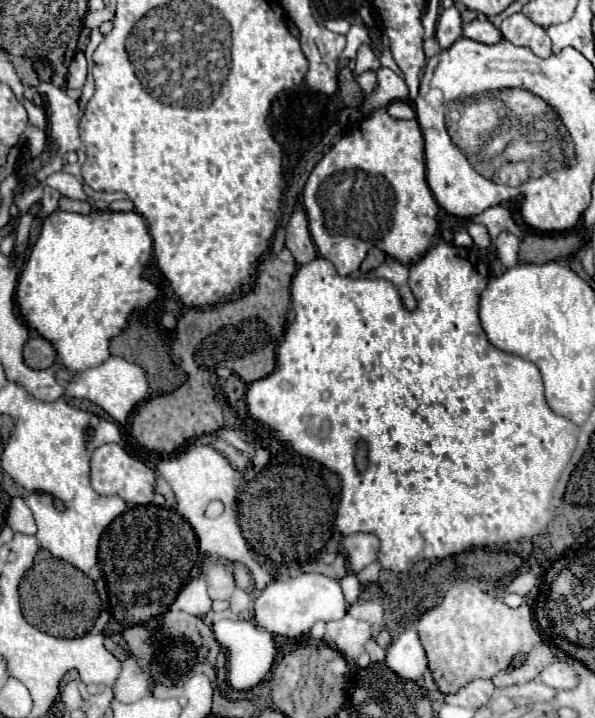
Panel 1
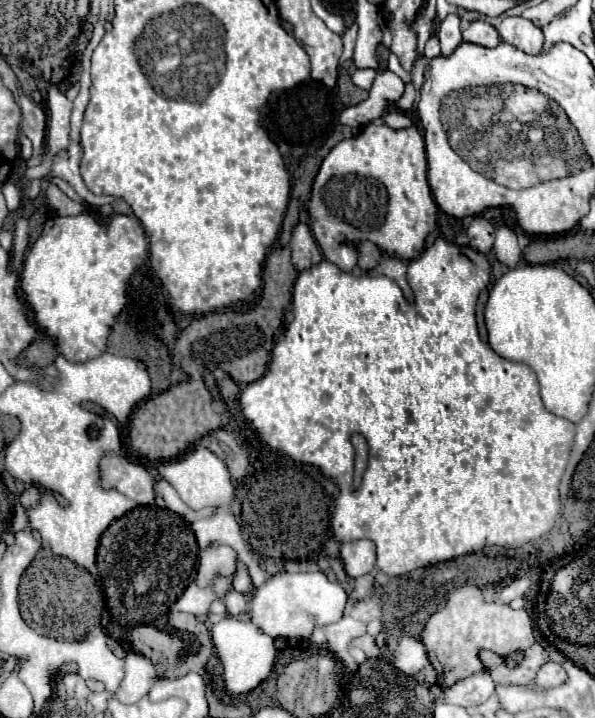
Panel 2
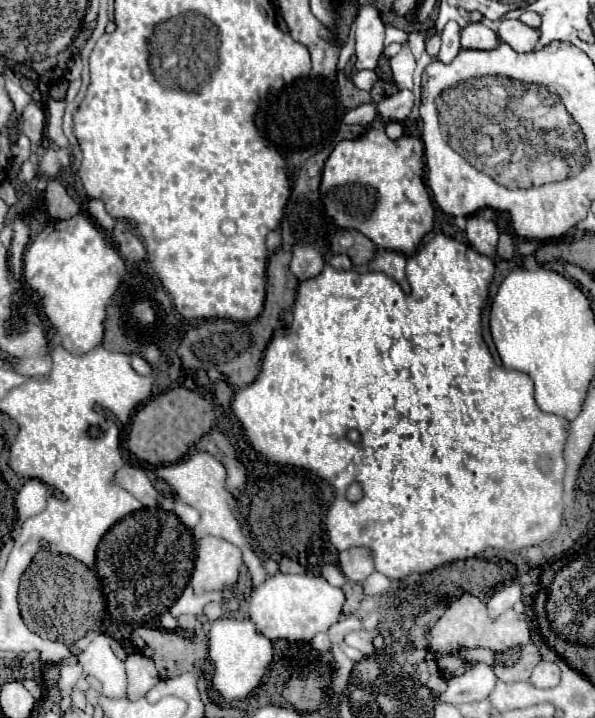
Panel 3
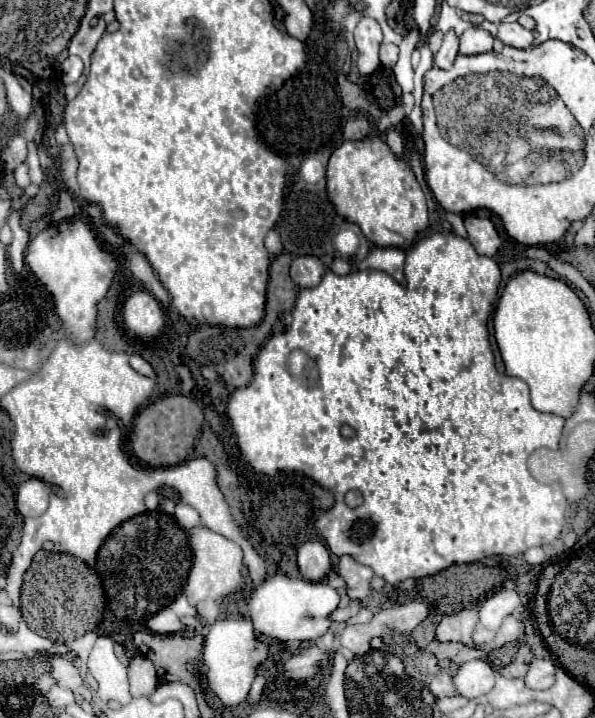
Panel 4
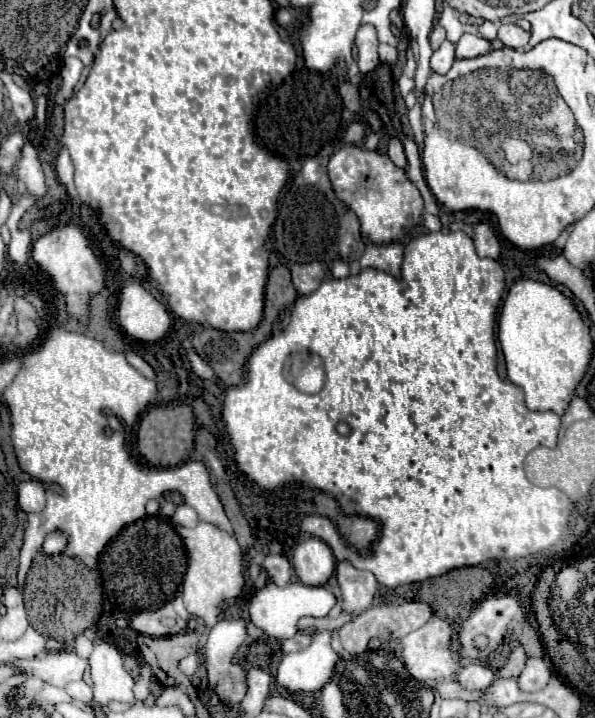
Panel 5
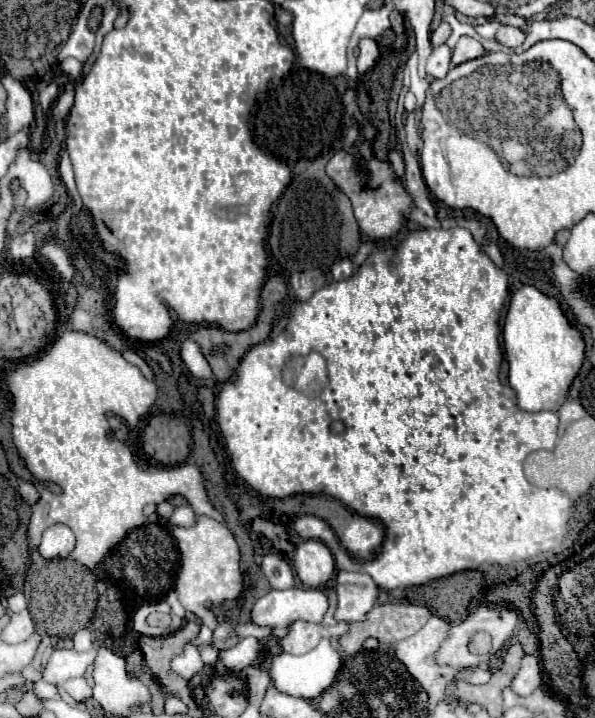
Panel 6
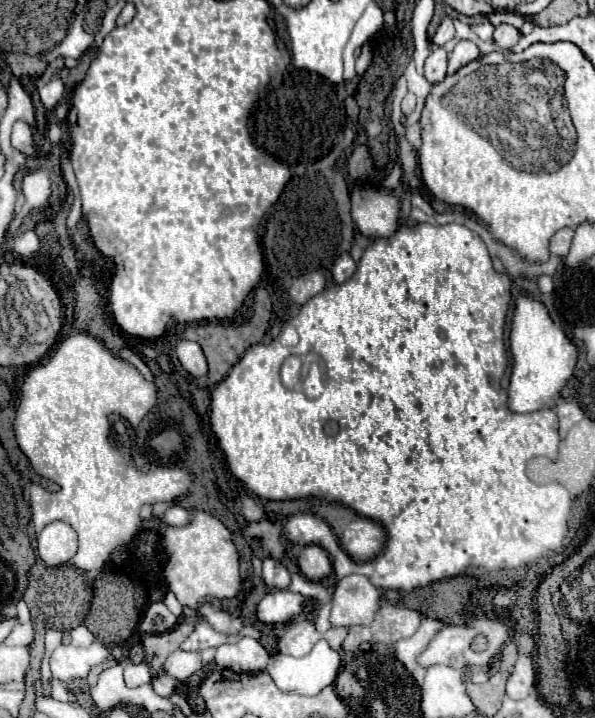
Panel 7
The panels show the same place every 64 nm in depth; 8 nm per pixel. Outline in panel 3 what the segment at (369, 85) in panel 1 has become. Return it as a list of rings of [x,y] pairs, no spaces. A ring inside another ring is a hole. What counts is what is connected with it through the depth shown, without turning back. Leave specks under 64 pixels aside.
[[[360,70],[360,72],[354,76],[354,84],[356,84],[360,90],[370,90],[376,80],[378,80],[378,76],[376,76],[374,70]]]

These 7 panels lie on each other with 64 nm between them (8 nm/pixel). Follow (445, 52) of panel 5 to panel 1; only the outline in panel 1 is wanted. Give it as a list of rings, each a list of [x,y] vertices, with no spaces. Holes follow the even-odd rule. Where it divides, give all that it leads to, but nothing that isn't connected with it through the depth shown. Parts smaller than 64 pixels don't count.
[[[452,6],[448,10],[442,10],[436,24],[436,40],[440,42],[440,48],[442,50],[450,48],[460,36],[462,36],[462,22],[458,8]]]

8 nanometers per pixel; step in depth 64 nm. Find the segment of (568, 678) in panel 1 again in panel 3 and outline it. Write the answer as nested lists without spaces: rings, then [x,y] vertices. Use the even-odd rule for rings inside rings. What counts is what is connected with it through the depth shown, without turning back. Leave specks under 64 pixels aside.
[[[538,662],[532,670],[530,676],[530,684],[534,684],[536,688],[552,688],[560,682],[560,670],[556,666],[556,662]]]

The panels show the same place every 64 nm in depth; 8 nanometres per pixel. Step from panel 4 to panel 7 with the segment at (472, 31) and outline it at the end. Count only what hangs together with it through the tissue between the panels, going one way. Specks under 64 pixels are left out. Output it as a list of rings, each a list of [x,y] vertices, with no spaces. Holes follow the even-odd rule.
[[[462,40],[460,44],[456,44],[456,48],[448,56],[448,74],[458,72],[462,66],[476,60],[478,56],[480,56],[480,50],[476,48],[476,44],[472,44],[468,40]]]

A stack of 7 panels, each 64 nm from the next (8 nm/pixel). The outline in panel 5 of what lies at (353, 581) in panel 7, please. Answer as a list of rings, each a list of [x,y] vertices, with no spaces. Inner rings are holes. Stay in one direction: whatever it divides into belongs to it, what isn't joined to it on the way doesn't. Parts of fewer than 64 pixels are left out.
[[[344,562],[336,568],[336,580],[342,590],[342,612],[348,616],[360,616],[372,606],[378,582],[372,572],[358,570],[352,564]]]

